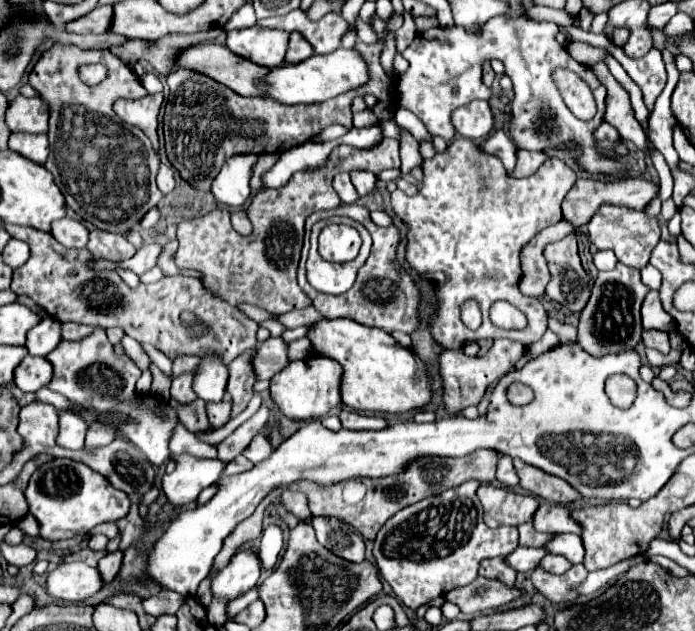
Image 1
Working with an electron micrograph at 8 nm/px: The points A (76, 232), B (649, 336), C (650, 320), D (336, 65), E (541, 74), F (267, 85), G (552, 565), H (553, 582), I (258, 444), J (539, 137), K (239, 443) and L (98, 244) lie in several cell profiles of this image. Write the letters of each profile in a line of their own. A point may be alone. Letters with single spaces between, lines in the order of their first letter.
A
B
C
D F
E J
G
H
I
K
L

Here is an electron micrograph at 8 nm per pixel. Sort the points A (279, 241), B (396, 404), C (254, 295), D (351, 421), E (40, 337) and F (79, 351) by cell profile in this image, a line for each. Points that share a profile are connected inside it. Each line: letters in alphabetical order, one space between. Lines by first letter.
A C
B
D
E
F

